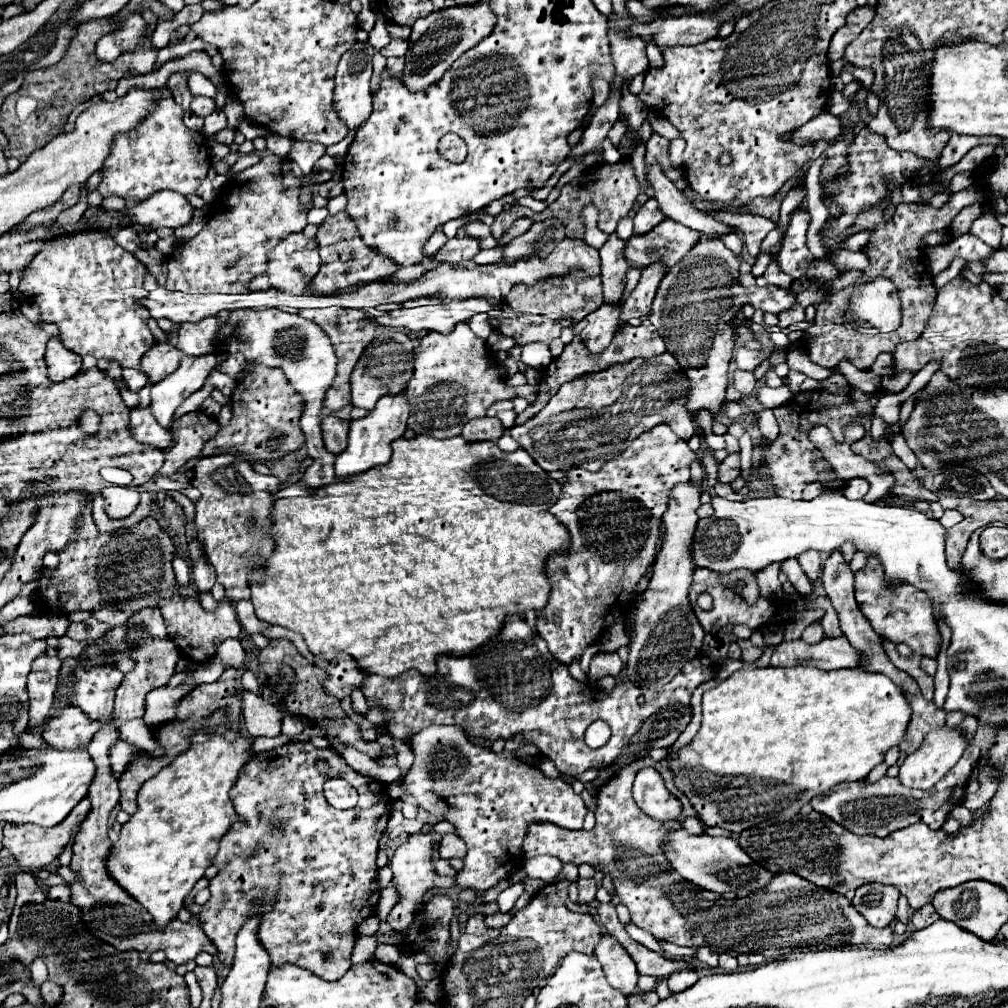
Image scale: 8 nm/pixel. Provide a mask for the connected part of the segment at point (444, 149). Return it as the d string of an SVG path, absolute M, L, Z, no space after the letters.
M445 134L439 142L439 154L449 162L463 162L467 154L467 146L457 134Z

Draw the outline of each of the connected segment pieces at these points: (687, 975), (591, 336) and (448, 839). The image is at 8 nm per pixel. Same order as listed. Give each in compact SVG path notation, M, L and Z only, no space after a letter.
M679 970L679 972L673 972L667 980L669 980L671 992L683 992L699 980L699 974L695 970Z
M619 302L603 304L583 320L579 336L593 356L601 354L607 348L619 322L621 322L621 304Z
M443 834L443 840L439 842L439 856L441 858L463 858L465 842L455 834Z

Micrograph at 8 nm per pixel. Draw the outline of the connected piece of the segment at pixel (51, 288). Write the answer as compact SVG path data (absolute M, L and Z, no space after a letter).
M79 232L79 236L71 236L71 240L47 240L43 246L43 252L31 260L31 266L25 270L19 292L25 300L39 306L41 320L53 322L59 326L59 338L67 350L73 350L79 356L95 356L95 358L107 358L119 362L119 366L139 370L139 360L143 358L143 352L147 352L155 338L151 330L147 328L147 320L151 314L139 300L147 296L143 290L143 278L145 278L145 264L137 260L133 252L123 250L115 240L105 232Z

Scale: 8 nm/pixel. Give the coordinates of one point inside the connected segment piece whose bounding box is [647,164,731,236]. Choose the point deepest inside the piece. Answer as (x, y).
(673, 205)

